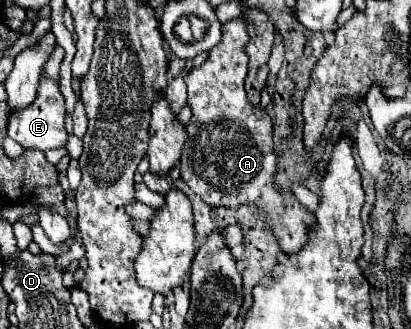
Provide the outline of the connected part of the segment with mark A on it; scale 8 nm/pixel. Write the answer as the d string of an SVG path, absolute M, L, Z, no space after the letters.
M243 17L227 21L221 31L221 43L209 51L207 61L185 77L193 117L187 123L189 137L183 145L181 177L191 191L211 207L235 209L239 205L253 205L279 247L285 253L299 251L303 243L307 243L307 231L315 217L291 191L283 191L275 181L277 155L273 151L273 119L267 115L267 109L247 101L243 87L249 63L243 51L249 41Z

